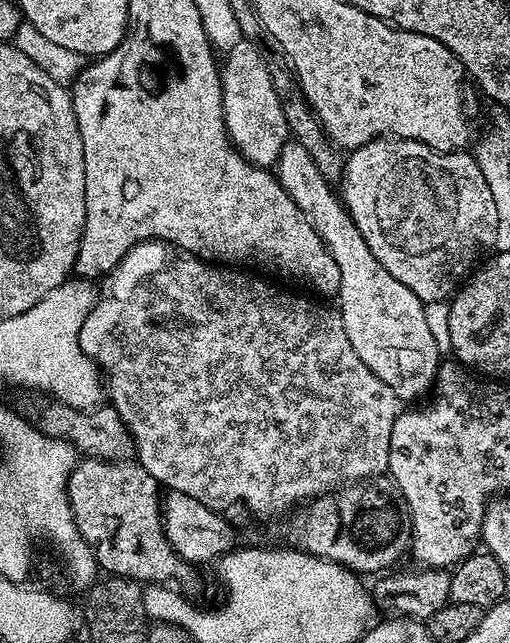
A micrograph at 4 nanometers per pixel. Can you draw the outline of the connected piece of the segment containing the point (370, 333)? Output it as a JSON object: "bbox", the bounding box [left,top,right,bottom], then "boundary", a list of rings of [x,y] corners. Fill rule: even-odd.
{"bbox":[274,138,442,402],"boundary":[[[295,138],[289,139],[287,144],[282,146],[282,154],[280,159],[274,165],[275,175],[278,177],[280,185],[290,194],[290,198],[296,203],[296,209],[303,216],[308,217],[312,228],[320,235],[321,242],[324,243],[327,255],[336,263],[336,272],[340,275],[340,304],[338,303],[338,311],[342,322],[346,326],[346,338],[350,338],[350,346],[354,346],[354,354],[358,354],[358,358],[362,358],[362,362],[366,362],[366,366],[370,366],[370,370],[374,370],[374,374],[378,374],[378,378],[382,378],[382,382],[386,382],[386,386],[390,386],[390,390],[394,390],[397,401],[412,400],[408,402],[416,402],[419,396],[427,397],[433,391],[436,383],[436,375],[442,363],[442,350],[434,342],[434,334],[430,334],[429,326],[426,322],[426,314],[424,313],[425,303],[418,298],[418,294],[414,294],[414,290],[410,290],[410,286],[402,286],[402,282],[398,282],[398,278],[394,278],[394,274],[390,274],[390,270],[386,270],[386,266],[382,266],[382,262],[378,262],[378,258],[374,258],[374,254],[370,254],[370,246],[366,246],[366,238],[362,238],[362,234],[358,230],[358,226],[354,222],[354,218],[344,207],[344,201],[338,195],[333,185],[322,174],[322,170],[318,170],[318,166],[314,166],[314,158],[310,158],[310,153],[306,151],[306,146],[302,146]]]}

